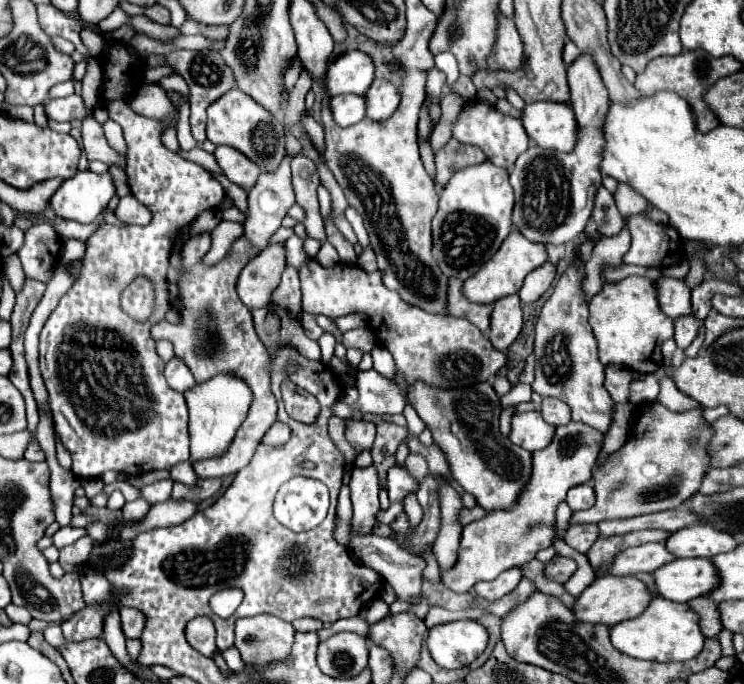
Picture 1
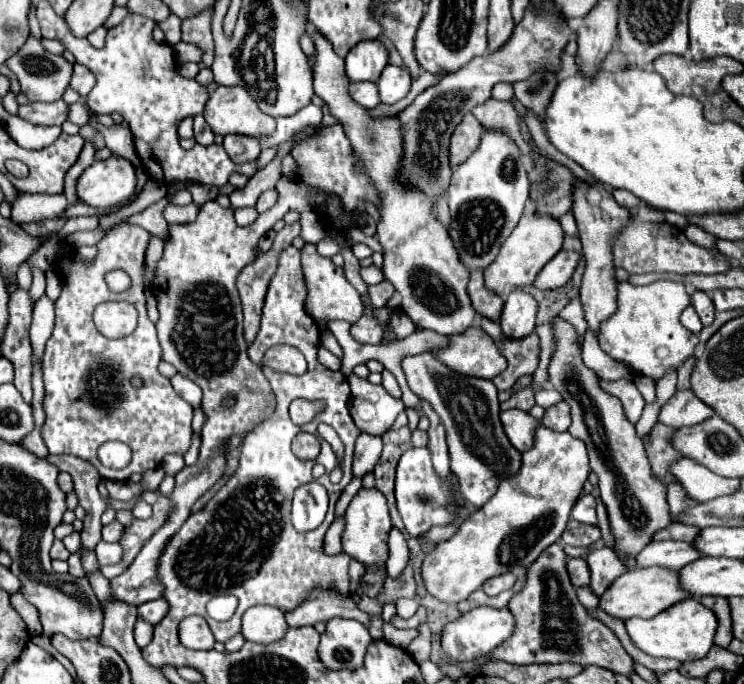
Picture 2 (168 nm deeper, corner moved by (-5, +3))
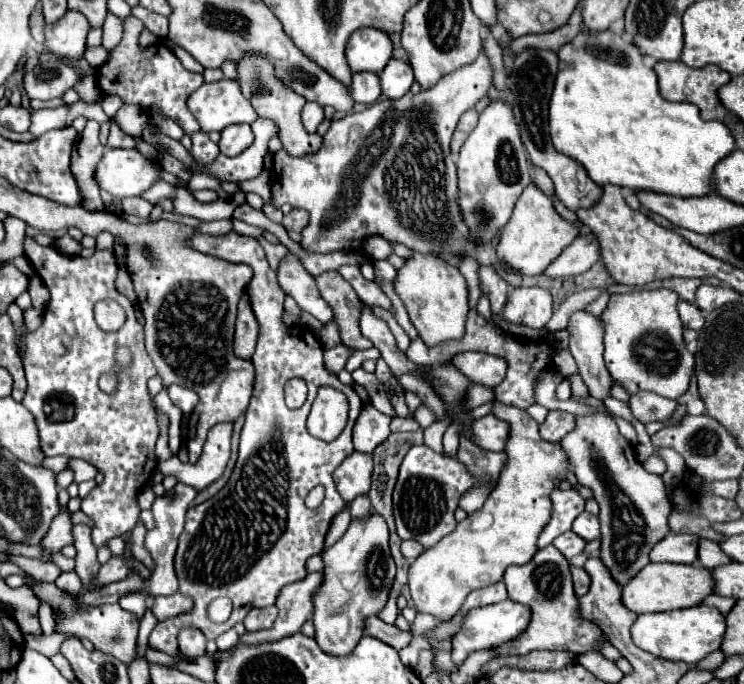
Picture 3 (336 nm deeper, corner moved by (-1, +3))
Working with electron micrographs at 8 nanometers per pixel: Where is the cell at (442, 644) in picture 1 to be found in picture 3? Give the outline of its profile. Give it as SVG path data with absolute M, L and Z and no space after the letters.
M504 600L498 604L490 604L484 608L474 608L468 612L460 632L456 634L456 638L452 638L452 660L456 664L462 664L466 660L466 656L474 650L482 650L482 648L490 648L490 646L500 646L508 640L518 638L530 622L530 610L528 606L520 604L520 602L512 602L512 600Z

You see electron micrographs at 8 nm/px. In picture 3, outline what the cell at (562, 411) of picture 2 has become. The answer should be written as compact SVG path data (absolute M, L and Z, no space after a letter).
M548 412L544 424L540 424L540 436L548 442L560 442L568 432L576 428L576 418L566 412Z

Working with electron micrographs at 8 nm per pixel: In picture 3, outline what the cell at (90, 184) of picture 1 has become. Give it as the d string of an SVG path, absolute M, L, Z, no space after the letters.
M134 148L106 150L96 170L98 186L118 200L140 196L158 180L160 166Z

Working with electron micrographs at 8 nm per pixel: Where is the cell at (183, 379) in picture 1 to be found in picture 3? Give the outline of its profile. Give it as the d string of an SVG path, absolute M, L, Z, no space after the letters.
M170 386L168 388L168 394L170 394L170 400L184 412L184 414L190 414L194 410L194 406L198 404L198 394L188 390L188 388L182 388L182 386Z

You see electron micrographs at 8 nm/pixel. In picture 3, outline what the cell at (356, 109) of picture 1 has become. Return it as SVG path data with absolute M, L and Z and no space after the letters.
M356 72L352 86L350 86L350 94L354 98L354 102L364 102L364 104L374 104L382 90L380 90L380 78L376 74L368 74L368 72Z

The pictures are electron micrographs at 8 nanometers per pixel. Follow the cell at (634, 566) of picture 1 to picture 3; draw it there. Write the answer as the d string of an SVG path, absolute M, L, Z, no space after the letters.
M668 534L660 540L650 554L652 562L676 562L694 564L698 558L698 536L692 534Z

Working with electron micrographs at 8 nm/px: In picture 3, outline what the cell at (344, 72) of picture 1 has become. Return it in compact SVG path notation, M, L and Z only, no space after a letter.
M360 28L356 30L346 46L346 60L352 72L376 72L380 74L382 68L392 58L392 40L386 32L378 28Z

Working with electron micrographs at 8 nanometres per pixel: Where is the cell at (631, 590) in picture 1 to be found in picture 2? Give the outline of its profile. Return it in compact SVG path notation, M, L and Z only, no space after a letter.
M652 566L652 568L632 568L626 574L622 574L620 578L616 578L612 582L612 586L600 596L598 606L604 612L608 612L610 616L620 618L620 620L628 620L632 616L652 618L658 612L666 610L668 606L672 606L684 598L688 598L688 594L678 584L678 572Z

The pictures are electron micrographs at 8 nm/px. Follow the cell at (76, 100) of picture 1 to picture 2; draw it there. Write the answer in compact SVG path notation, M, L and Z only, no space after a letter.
M64 100L56 102L30 102L26 106L20 106L18 114L20 118L42 124L42 126L62 126L68 120L68 104Z

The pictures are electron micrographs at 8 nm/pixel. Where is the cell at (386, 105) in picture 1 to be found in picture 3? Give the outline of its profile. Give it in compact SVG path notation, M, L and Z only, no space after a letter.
M392 58L392 62L388 62L388 66L382 70L380 74L380 82L382 82L382 92L390 98L402 98L412 82L414 82L414 74L412 74L412 66L404 60L396 60Z

